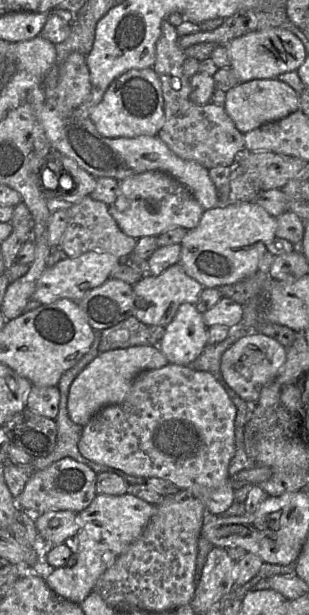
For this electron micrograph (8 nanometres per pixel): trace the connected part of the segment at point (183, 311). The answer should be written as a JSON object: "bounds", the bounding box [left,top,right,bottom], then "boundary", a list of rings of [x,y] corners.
{"bounds":[158,303,208,365],"boundary":[[[183,303],[165,327],[158,348],[169,363],[188,365],[201,354],[208,341],[208,327],[196,305]]]}

